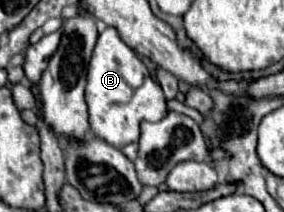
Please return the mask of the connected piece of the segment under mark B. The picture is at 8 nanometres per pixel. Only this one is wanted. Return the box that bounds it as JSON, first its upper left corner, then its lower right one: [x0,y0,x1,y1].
[86,26,168,148]

